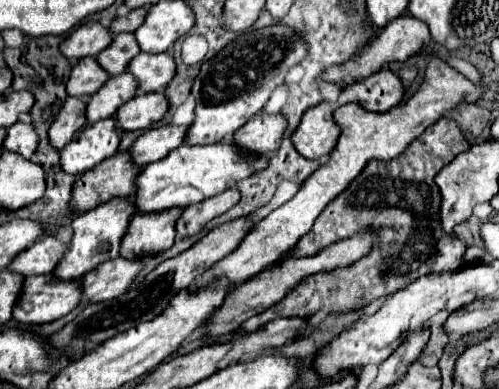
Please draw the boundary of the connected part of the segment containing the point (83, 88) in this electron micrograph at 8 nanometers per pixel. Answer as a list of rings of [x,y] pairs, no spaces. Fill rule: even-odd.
[[[89,56],[89,58],[81,58],[73,70],[71,70],[71,76],[69,76],[69,82],[67,82],[67,94],[69,96],[91,96],[95,94],[105,82],[109,80],[109,74],[99,66],[99,62]]]

